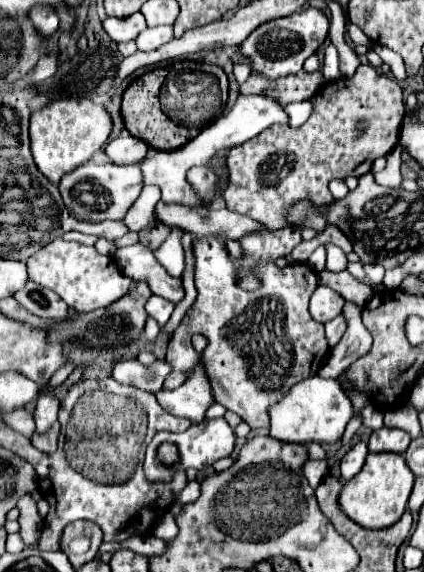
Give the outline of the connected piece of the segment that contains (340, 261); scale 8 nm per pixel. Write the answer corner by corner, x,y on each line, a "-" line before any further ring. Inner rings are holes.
325,245
327,247
327,265
325,269
331,271
331,273
339,273
339,271
345,271
347,269
347,255
335,247
335,245

